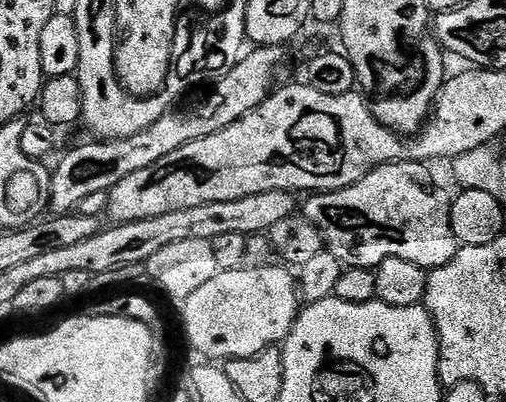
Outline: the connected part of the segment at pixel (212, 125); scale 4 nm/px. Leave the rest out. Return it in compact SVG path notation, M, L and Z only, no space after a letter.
M279 46L274 48L252 47L246 55L235 63L233 70L229 70L229 74L225 74L221 79L214 81L212 88L215 89L212 90L211 97L204 104L199 104L196 108L189 109L188 112L169 111L161 118L157 118L157 122L153 122L153 126L141 130L141 134L133 134L129 138L121 138L120 140L95 138L90 141L92 144L79 144L72 152L65 153L63 161L57 166L54 165L51 174L50 211L55 214L74 213L78 209L81 198L86 198L92 194L110 192L117 186L117 182L129 178L129 174L137 174L137 170L145 170L145 166L153 166L153 162L161 162L161 158L169 158L169 154L173 154L173 150L181 150L181 146L189 146L189 142L209 138L209 134L217 134L221 130L233 126L233 122L237 122L245 114L249 114L257 106L261 106L261 102L265 102L271 95L276 87L275 71L278 70L279 63L283 60L283 51L284 49Z

